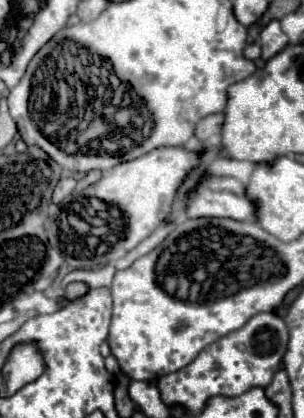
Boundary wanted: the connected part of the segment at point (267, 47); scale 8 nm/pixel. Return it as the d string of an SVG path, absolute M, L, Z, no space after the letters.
M272 20L260 34L260 44L262 44L262 58L270 60L276 56L276 52L284 50L288 46L288 36L282 32L280 22Z

